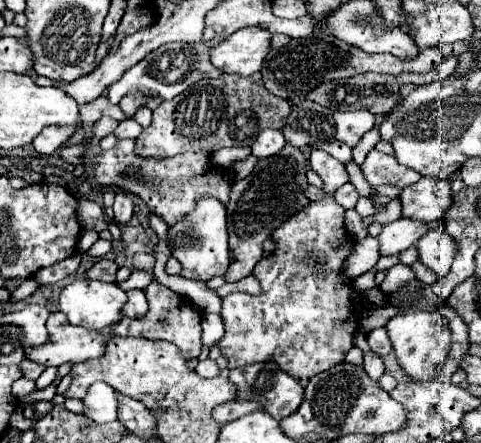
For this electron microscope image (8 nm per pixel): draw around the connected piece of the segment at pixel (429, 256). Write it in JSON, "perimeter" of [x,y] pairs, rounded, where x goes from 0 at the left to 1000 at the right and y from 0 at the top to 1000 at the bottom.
{"perimeter":[[[892,517],[867,549],[871,589],[909,616],[909,625],[921,625],[946,580],[946,544],[917,517]]]}

